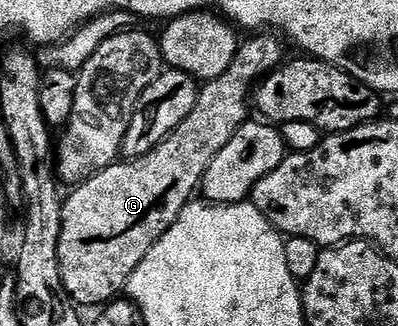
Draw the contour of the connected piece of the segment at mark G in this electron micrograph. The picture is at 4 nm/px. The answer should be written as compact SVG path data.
M252 34L249 40L245 39L241 43L240 48L234 54L234 62L230 62L230 67L218 78L203 81L200 93L198 94L198 102L194 102L194 110L190 110L190 114L186 114L186 118L181 122L174 131L162 142L158 142L158 146L154 146L154 150L150 150L150 154L142 154L131 158L121 159L119 162L110 165L106 170L102 170L98 174L94 174L90 179L85 180L83 184L75 185L71 189L72 192L67 193L66 199L63 201L64 209L62 210L62 234L58 238L58 262L62 270L62 282L68 291L68 297L77 305L99 304L104 306L109 302L117 299L125 291L130 274L134 274L134 270L142 262L142 258L146 258L146 254L150 254L150 250L162 238L162 234L166 234L166 230L170 230L170 226L178 218L178 214L193 199L192 196L197 195L198 189L204 183L204 175L210 166L210 162L214 162L214 157L226 147L226 142L230 142L230 138L234 138L234 134L238 134L238 130L243 124L248 123L250 119L250 97L254 92L254 82L264 79L268 73L273 72L275 68L279 68L285 63L284 48L280 45L281 37L276 34Z

